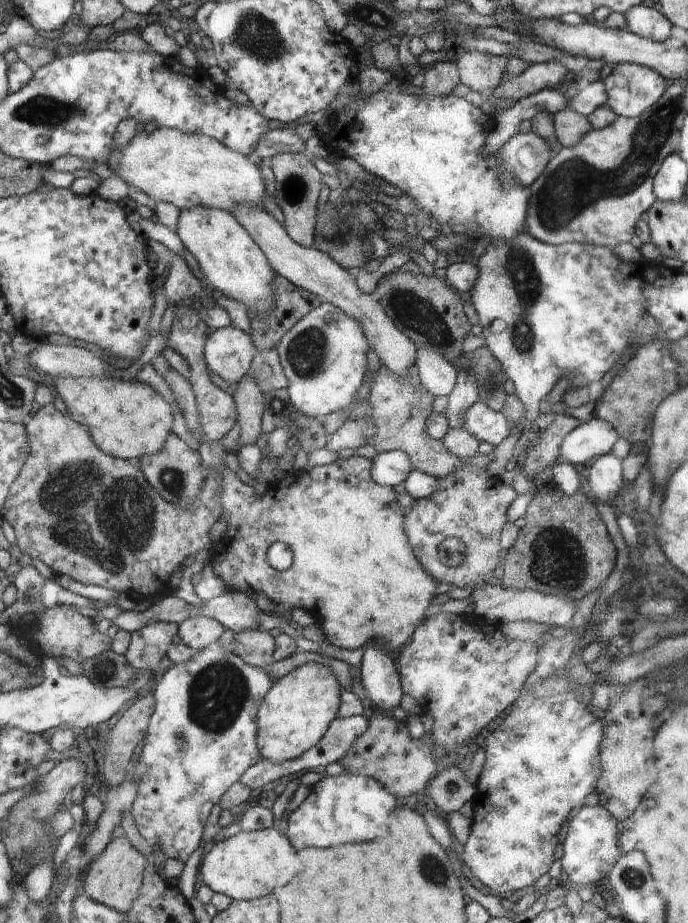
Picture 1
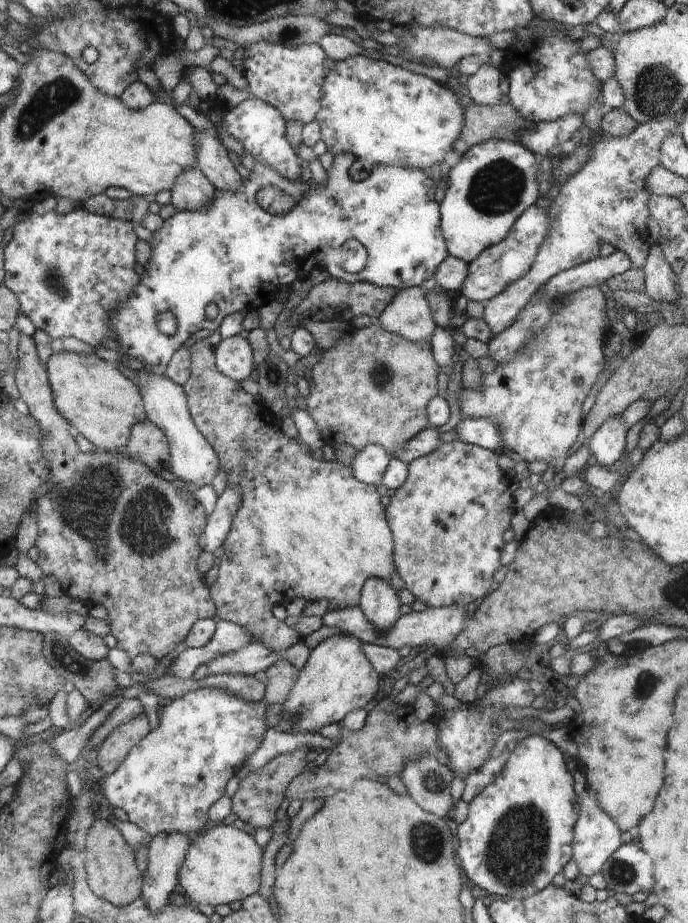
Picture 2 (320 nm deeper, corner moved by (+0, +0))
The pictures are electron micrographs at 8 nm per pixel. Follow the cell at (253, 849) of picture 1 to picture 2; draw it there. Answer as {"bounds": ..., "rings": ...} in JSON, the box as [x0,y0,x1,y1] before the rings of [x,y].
{"bounds":[178,824,262,907],"rings":[[[218,824],[208,831],[194,835],[189,841],[182,866],[178,871],[179,890],[187,897],[188,901],[194,901],[197,905],[211,907],[220,904],[230,904],[234,900],[244,901],[252,896],[260,888],[260,862],[262,862],[262,848],[250,834],[233,825]]]}

